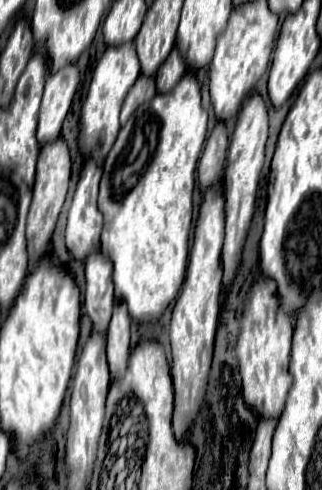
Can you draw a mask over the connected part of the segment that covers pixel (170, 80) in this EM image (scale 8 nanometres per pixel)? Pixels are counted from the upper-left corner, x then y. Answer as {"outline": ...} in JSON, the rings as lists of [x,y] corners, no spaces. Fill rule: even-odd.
{"outline":[[[173,48],[173,52],[169,54],[169,58],[163,62],[163,66],[159,68],[157,76],[155,76],[155,82],[157,82],[157,92],[159,94],[165,94],[169,90],[175,88],[175,84],[183,78],[187,66],[185,66],[185,60],[181,58],[179,50]]]}

